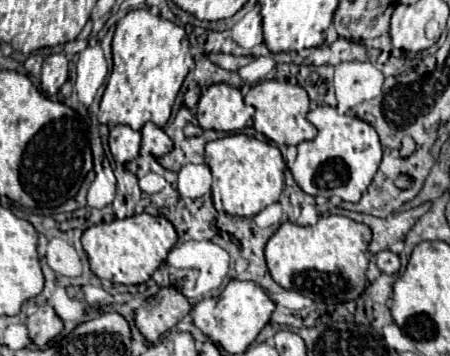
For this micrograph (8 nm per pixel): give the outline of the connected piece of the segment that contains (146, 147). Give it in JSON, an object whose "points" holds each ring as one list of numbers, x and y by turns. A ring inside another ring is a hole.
{"points":[[146,124,140,130,140,134,142,134,142,154,152,154,158,158,158,156,168,154,174,148,172,140,156,124]]}

